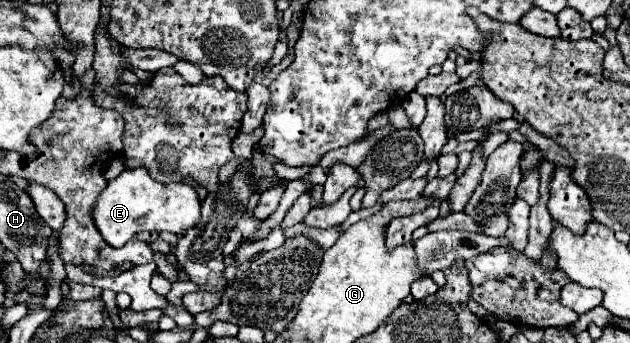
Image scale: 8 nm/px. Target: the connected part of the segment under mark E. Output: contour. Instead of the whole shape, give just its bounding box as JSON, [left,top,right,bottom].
[94,168,200,248]

